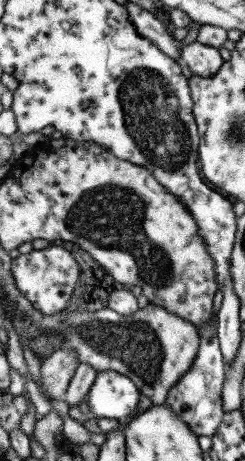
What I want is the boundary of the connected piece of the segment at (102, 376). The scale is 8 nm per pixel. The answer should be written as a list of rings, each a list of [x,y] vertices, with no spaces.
[[[100,371],[87,392],[87,407],[96,418],[126,418],[135,412],[140,392],[130,377]]]

